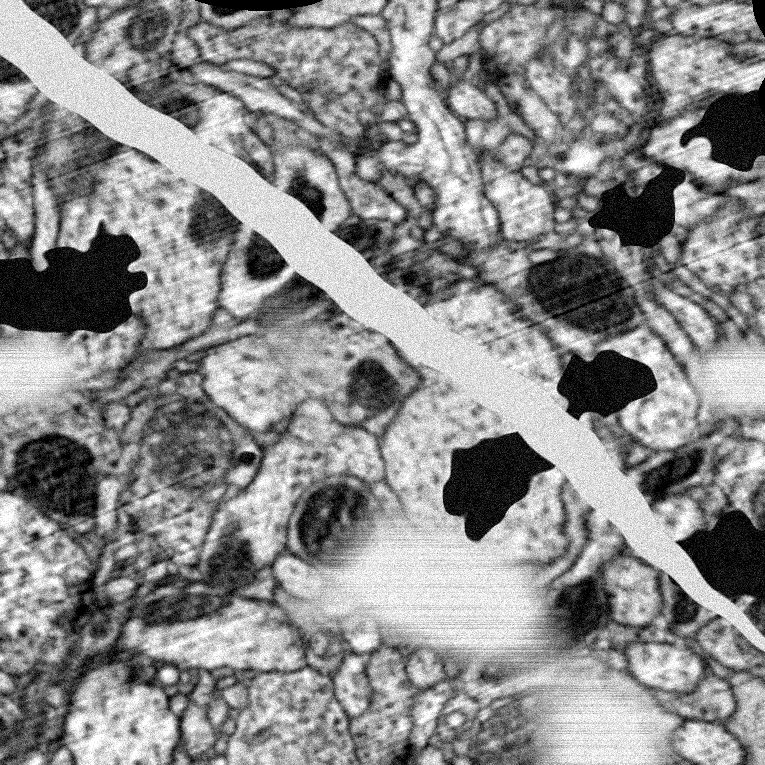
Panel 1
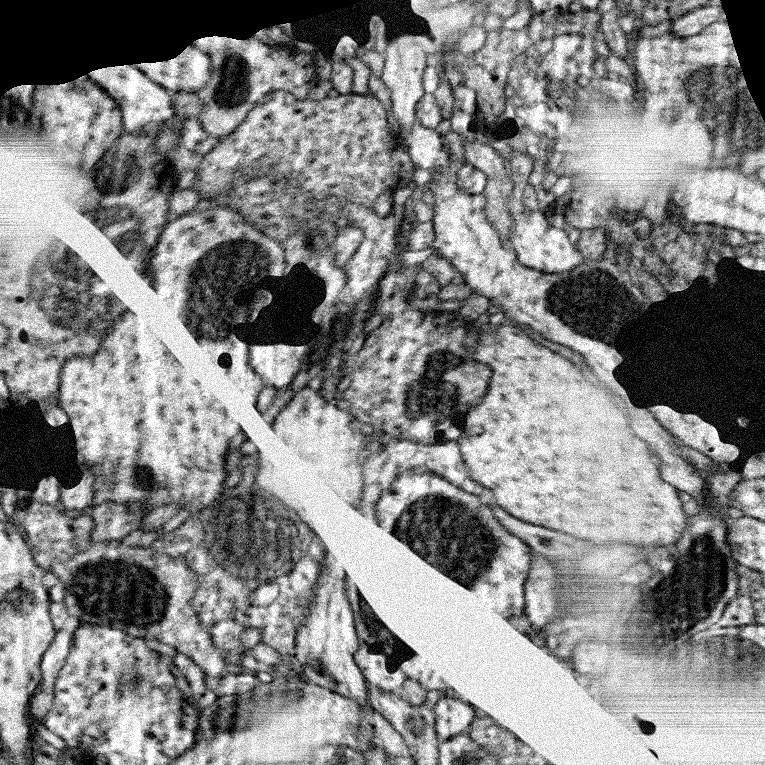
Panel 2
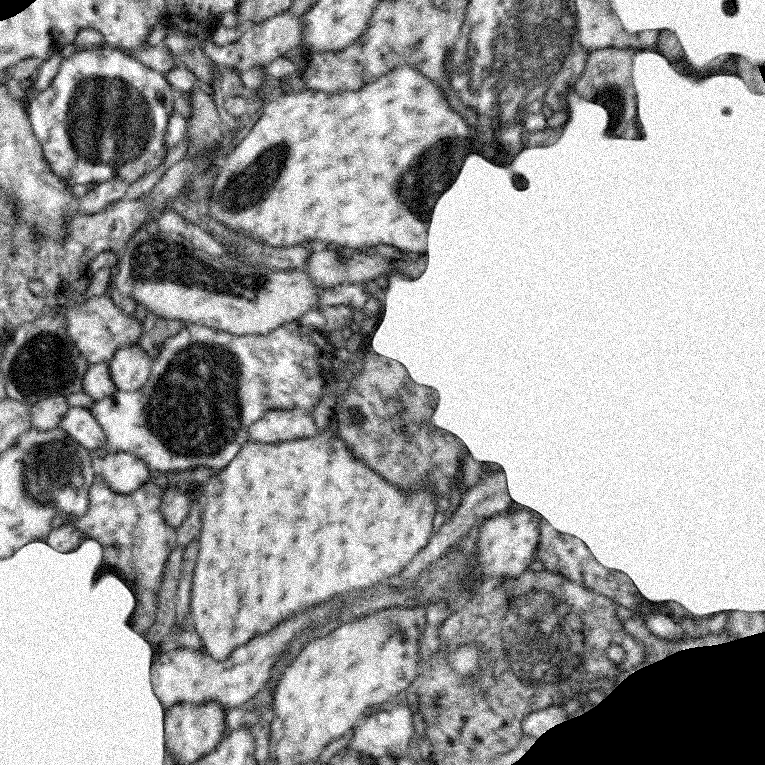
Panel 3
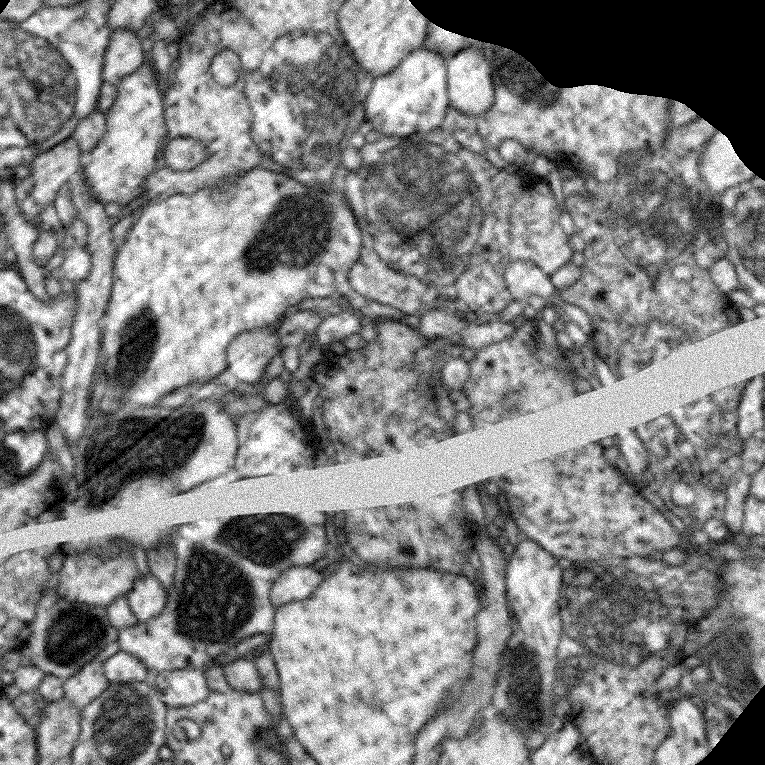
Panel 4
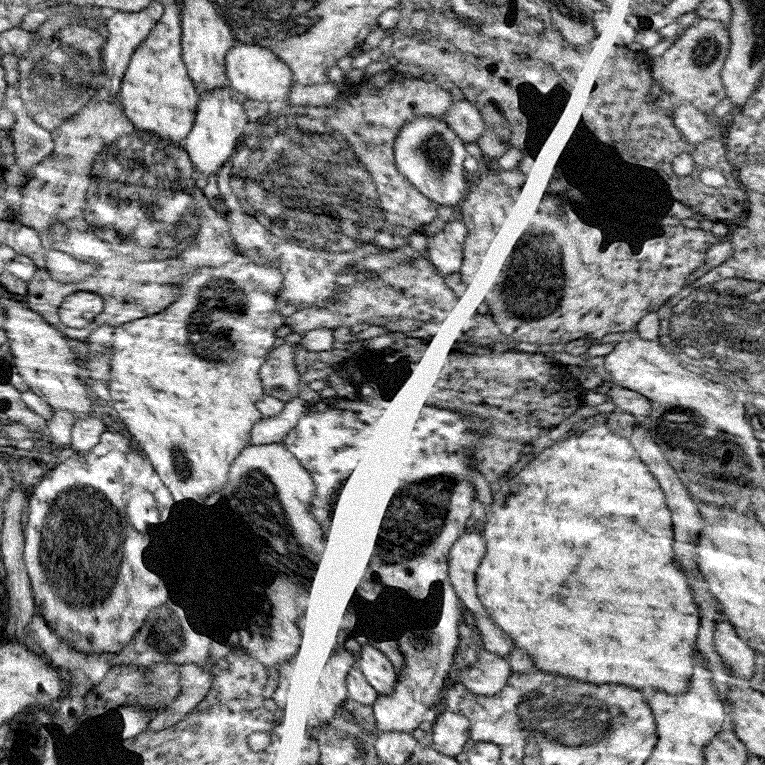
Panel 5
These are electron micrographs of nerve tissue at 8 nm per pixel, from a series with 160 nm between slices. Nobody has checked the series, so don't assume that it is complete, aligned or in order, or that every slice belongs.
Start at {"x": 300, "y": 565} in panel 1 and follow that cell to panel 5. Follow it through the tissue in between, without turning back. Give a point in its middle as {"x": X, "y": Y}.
{"x": 377, "y": 668}

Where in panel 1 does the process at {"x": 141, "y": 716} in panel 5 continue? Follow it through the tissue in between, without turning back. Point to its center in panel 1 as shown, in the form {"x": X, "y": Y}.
{"x": 34, "y": 595}

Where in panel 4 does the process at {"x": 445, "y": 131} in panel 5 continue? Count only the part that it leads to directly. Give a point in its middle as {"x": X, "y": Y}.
{"x": 523, "y": 279}

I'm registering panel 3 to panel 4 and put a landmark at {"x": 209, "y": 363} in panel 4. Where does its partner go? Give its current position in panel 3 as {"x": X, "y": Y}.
{"x": 284, "y": 254}

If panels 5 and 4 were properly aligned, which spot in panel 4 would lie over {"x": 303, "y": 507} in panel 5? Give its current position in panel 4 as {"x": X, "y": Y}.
{"x": 206, "y": 482}

